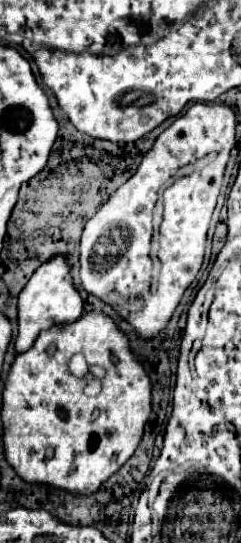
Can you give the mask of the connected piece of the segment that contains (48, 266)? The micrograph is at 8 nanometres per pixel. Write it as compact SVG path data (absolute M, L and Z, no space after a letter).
M56 254L36 268L36 272L32 274L32 278L28 280L28 284L24 286L24 290L18 296L16 352L20 354L20 352L28 350L42 330L50 328L56 322L70 322L70 320L78 318L82 312L84 312L84 300L72 282L68 256Z

